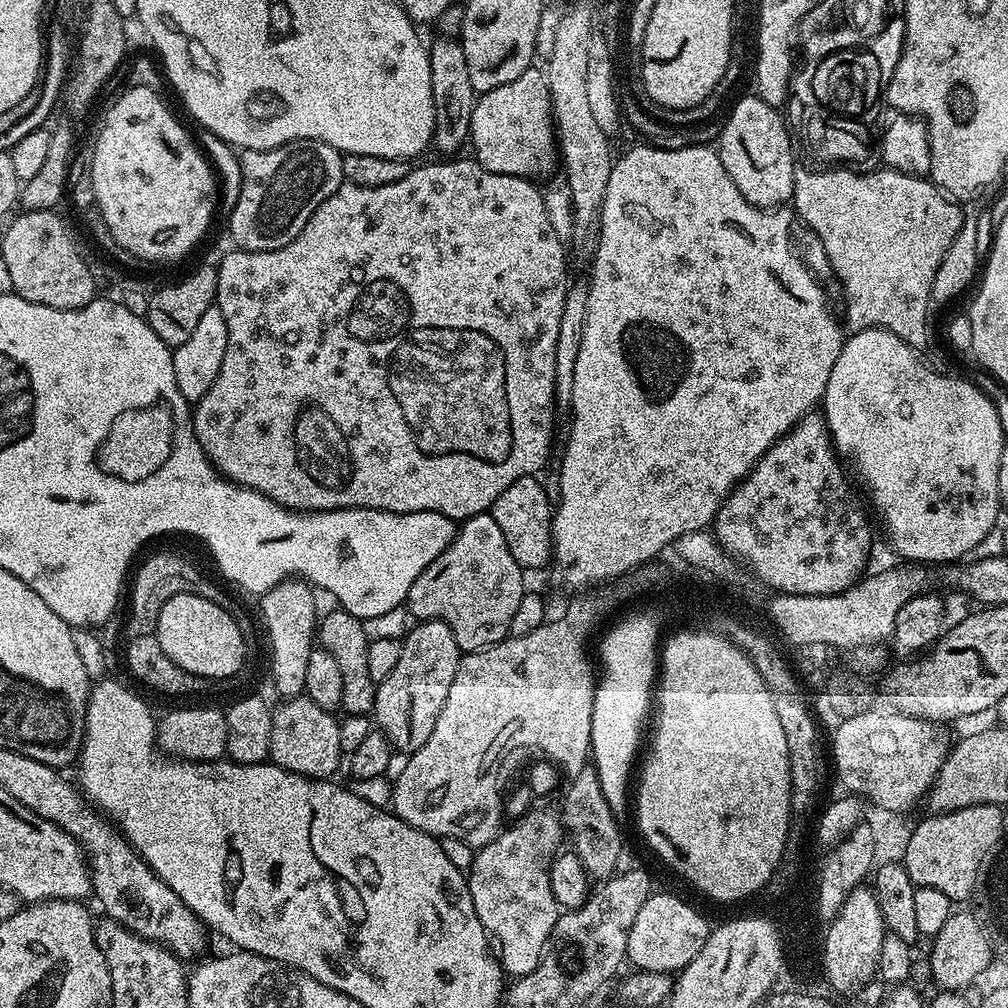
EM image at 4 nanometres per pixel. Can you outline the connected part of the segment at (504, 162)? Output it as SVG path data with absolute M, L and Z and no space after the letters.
M539 71L523 72L514 82L498 86L498 90L479 93L468 130L476 163L494 174L537 178L546 175L555 164L557 167L558 139L551 94Z

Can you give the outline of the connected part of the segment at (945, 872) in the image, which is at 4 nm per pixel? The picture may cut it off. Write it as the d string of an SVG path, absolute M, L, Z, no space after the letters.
M975 804L953 812L929 815L912 828L903 865L917 888L942 890L954 902L963 902L968 889L978 883L984 855L1000 840L1004 816L995 804Z

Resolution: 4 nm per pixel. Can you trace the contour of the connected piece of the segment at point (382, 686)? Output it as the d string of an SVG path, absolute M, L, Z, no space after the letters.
M422 620L409 627L408 635L402 640L402 653L397 665L386 679L377 683L375 706L372 711L377 727L391 741L393 749L402 750L404 754L411 754L429 740L438 714L445 705L446 695L450 692L450 685L454 682L454 674L457 673L461 655L458 642L454 642L454 634L450 626L446 626L443 620Z

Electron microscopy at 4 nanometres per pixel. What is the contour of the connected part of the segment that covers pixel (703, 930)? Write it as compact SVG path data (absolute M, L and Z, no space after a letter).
M653 891L646 906L638 910L634 926L628 931L627 963L642 972L679 973L681 968L694 962L698 950L706 946L710 923L692 904L687 904L680 896L668 892Z

